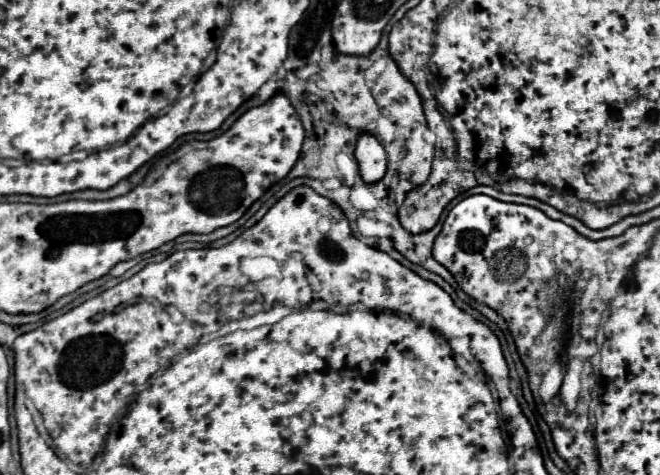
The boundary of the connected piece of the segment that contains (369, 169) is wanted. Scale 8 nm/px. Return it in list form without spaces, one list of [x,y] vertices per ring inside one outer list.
[[[361,135],[357,141],[355,157],[359,161],[361,179],[365,183],[377,183],[383,179],[387,171],[387,155],[385,155],[383,145],[375,137]]]

